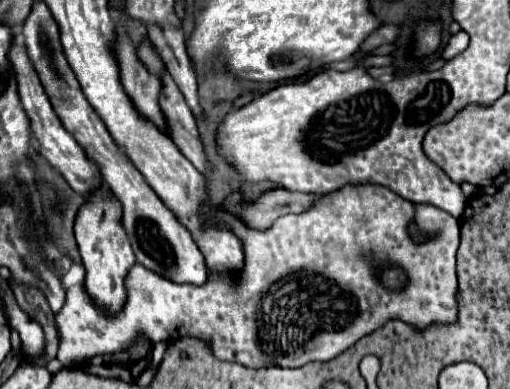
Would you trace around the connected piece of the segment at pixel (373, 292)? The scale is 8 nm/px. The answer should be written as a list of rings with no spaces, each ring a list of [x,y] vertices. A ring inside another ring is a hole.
[[[258,184],[258,186],[246,186],[246,188],[240,190],[240,192],[244,192],[246,196],[256,196],[256,194],[262,194],[262,192],[264,192],[262,196],[258,196],[258,198],[254,198],[254,200],[246,200],[240,192],[230,192],[230,194],[222,200],[222,208],[224,208],[226,212],[224,212],[224,210],[214,210],[214,212],[210,214],[212,220],[224,222],[224,224],[234,232],[234,236],[242,242],[244,264],[242,264],[242,268],[240,268],[238,272],[232,272],[232,274],[226,274],[226,272],[222,272],[222,274],[208,272],[206,282],[204,282],[202,286],[196,286],[196,284],[176,284],[176,282],[172,282],[172,280],[168,280],[168,278],[164,278],[164,276],[160,276],[160,274],[144,268],[142,264],[134,264],[134,266],[128,270],[126,278],[124,278],[124,284],[126,284],[126,302],[124,302],[124,306],[116,312],[116,316],[112,316],[112,314],[108,314],[108,312],[102,312],[102,308],[92,300],[92,296],[88,296],[84,284],[70,286],[70,288],[66,290],[66,302],[64,302],[62,310],[56,314],[56,324],[58,324],[60,334],[57,359],[61,360],[64,366],[80,364],[82,360],[92,358],[92,356],[96,356],[96,354],[114,354],[114,352],[120,352],[120,350],[126,348],[138,334],[142,334],[142,336],[148,338],[152,344],[156,344],[156,342],[160,342],[160,340],[168,340],[168,338],[180,338],[180,336],[204,338],[204,340],[210,344],[210,348],[212,348],[212,352],[214,352],[214,356],[216,356],[218,360],[238,362],[238,364],[242,364],[242,366],[264,368],[264,366],[270,364],[270,366],[280,366],[280,368],[298,368],[298,366],[304,366],[304,364],[312,362],[312,360],[332,360],[334,356],[338,356],[340,352],[344,352],[346,348],[350,348],[354,342],[358,342],[362,336],[374,332],[376,328],[384,326],[384,324],[386,324],[388,320],[392,320],[392,318],[404,320],[404,322],[408,322],[408,324],[416,324],[416,328],[426,328],[426,326],[432,324],[432,322],[454,322],[454,320],[456,320],[456,300],[454,300],[454,294],[456,294],[456,270],[454,270],[454,266],[456,266],[456,250],[458,250],[458,244],[460,244],[460,222],[458,222],[452,214],[448,214],[448,212],[444,212],[444,210],[440,210],[438,206],[432,206],[432,204],[414,204],[414,202],[410,202],[410,200],[404,200],[402,196],[398,196],[396,192],[392,192],[390,188],[380,186],[380,184],[346,184],[346,186],[342,186],[342,188],[336,190],[336,192],[322,194],[320,198],[318,198],[316,194],[300,194],[300,192],[288,192],[288,190],[280,190],[280,188],[272,190],[272,188],[276,188],[276,186],[272,186],[272,184]],[[412,220],[416,222],[418,232],[422,232],[424,236],[428,236],[426,242],[414,242],[414,240],[412,240],[412,234],[414,234],[416,240],[424,240],[424,238],[416,232],[416,228],[410,226]],[[386,268],[400,268],[400,270],[406,274],[406,284],[404,284],[404,288],[388,290],[388,288],[384,288],[384,284],[380,284],[380,270],[386,270]]]

